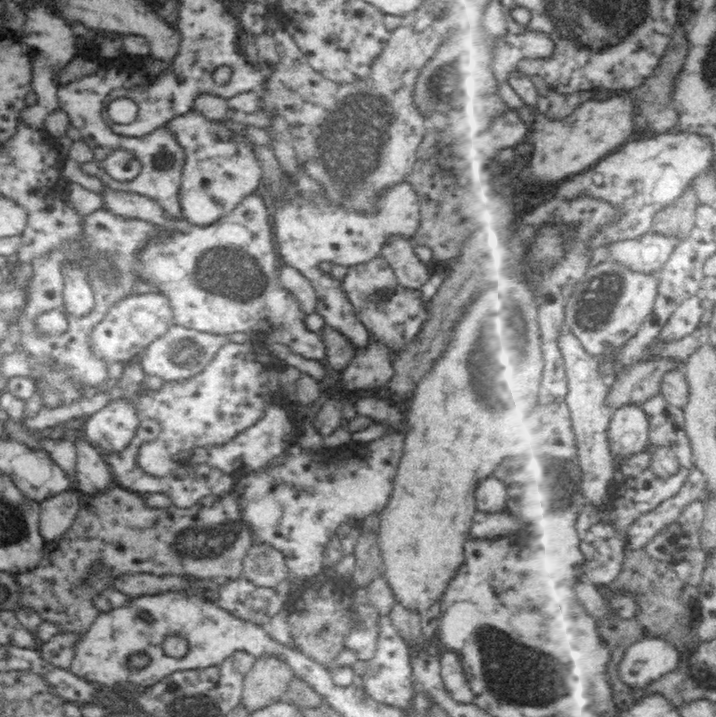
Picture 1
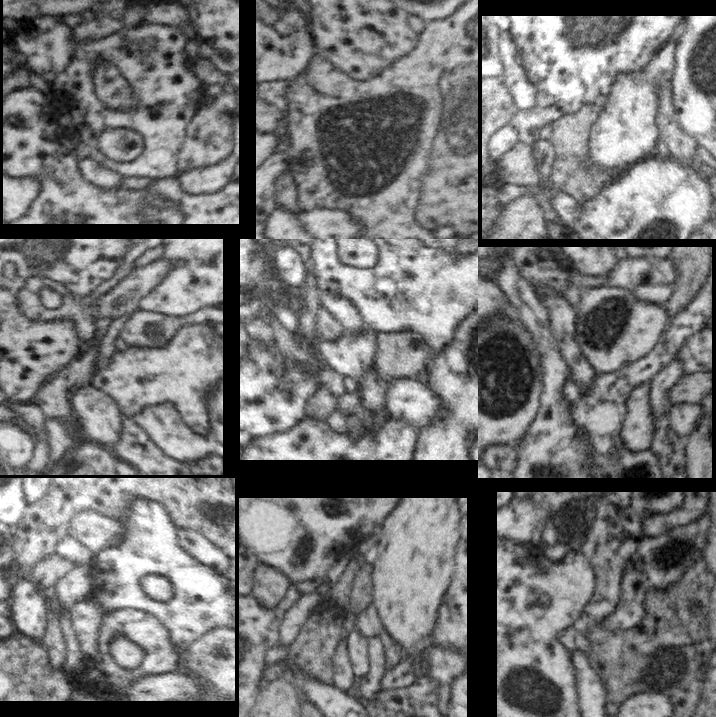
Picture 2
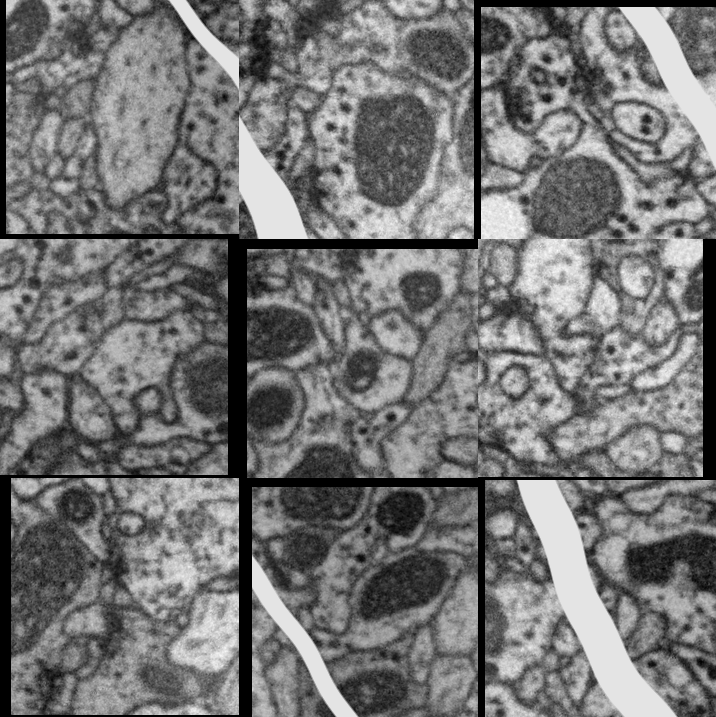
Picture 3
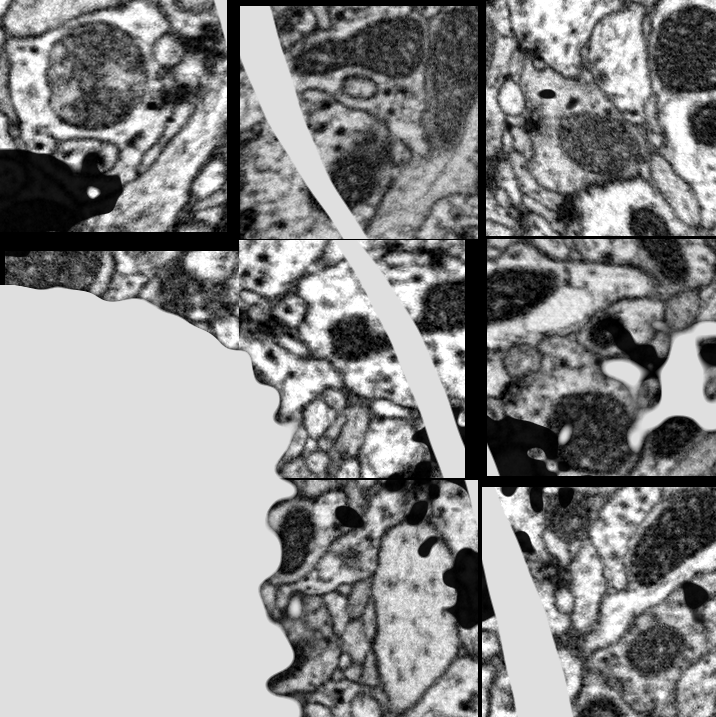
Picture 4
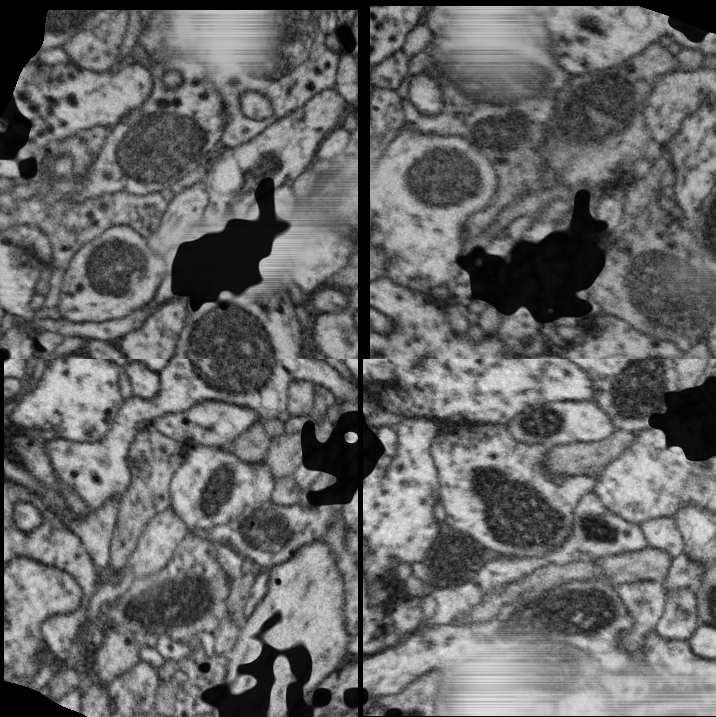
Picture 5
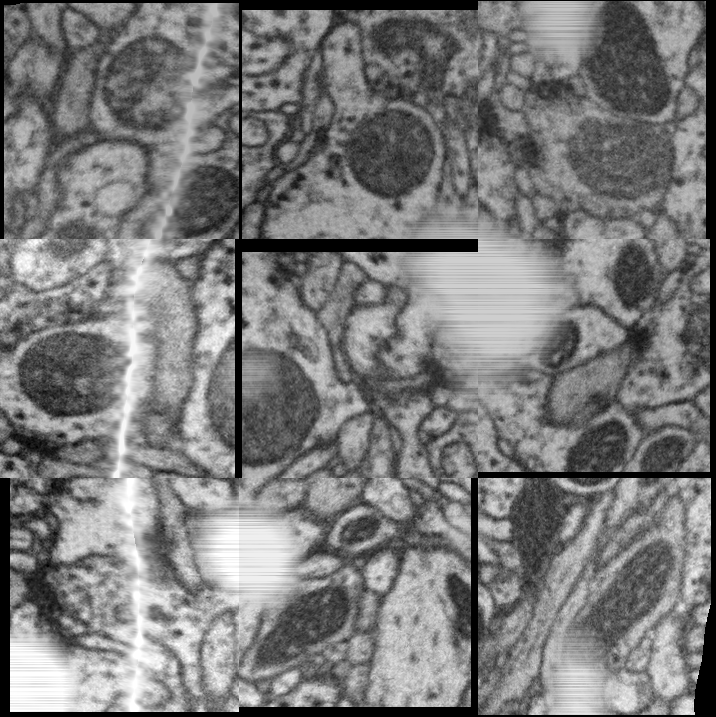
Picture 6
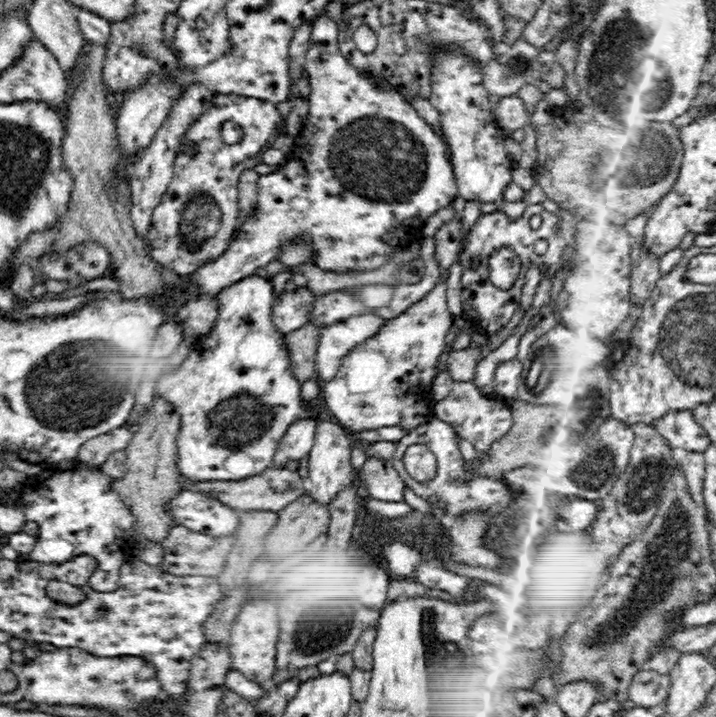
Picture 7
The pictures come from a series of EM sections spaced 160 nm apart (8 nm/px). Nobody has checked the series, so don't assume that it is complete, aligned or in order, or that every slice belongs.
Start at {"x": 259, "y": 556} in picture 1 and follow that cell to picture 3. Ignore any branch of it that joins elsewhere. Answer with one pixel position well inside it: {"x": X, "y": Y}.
{"x": 663, "y": 322}

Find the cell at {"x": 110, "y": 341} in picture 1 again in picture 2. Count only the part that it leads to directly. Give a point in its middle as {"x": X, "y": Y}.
{"x": 125, "y": 298}

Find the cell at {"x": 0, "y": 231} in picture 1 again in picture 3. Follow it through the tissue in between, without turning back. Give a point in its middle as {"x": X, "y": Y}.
{"x": 488, "y": 116}

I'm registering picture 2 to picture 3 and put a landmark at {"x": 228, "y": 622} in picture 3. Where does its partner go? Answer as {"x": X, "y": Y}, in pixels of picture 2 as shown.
{"x": 646, "y": 89}

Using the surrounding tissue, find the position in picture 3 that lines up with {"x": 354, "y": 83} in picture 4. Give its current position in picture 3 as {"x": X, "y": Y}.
{"x": 390, "y": 79}

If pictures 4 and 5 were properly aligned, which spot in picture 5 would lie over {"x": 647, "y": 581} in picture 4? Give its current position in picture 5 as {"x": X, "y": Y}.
{"x": 510, "y": 637}

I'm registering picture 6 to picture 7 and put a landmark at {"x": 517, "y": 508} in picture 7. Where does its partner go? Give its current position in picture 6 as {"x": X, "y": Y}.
{"x": 532, "y": 487}

